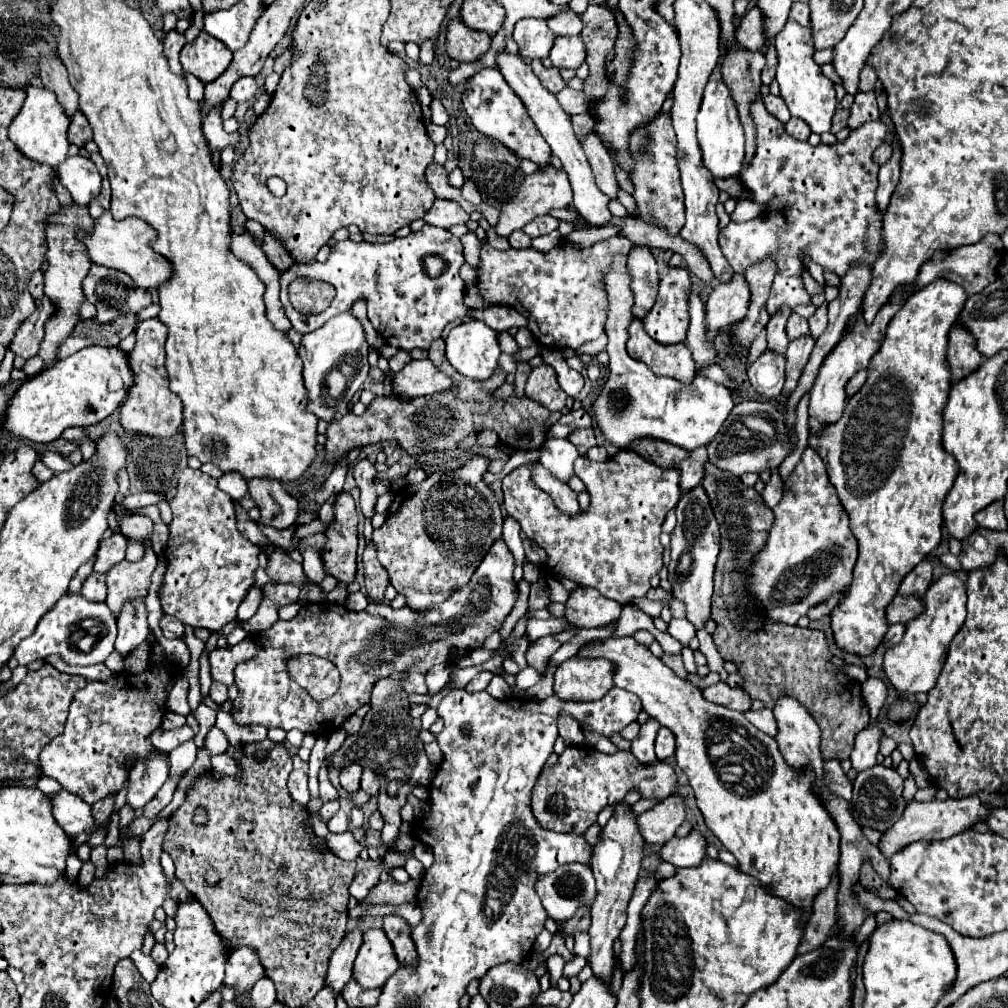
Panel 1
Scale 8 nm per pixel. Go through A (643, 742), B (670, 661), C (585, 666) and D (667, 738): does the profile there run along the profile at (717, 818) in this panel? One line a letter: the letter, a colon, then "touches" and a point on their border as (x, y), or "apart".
A: touches (656, 721)
B: touches (670, 668)
C: touches (603, 658)
D: touches (673, 736)

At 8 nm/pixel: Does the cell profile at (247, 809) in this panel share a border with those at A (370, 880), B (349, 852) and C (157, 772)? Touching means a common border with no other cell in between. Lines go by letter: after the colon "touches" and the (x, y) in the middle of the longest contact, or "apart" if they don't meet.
A: touches (349, 885)
B: touches (339, 856)
C: apart

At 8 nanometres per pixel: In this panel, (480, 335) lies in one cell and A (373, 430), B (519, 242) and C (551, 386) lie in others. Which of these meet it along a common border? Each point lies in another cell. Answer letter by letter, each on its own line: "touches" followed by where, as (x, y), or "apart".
A: touches (453, 367)
B: apart
C: apart

